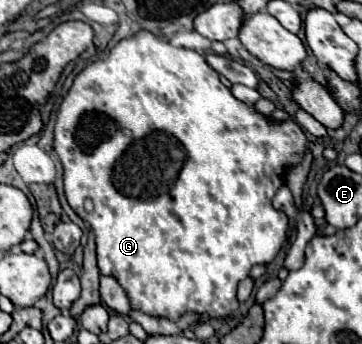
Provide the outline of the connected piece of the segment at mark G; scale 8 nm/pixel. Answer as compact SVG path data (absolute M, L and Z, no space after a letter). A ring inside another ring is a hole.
M144 29L138 31L134 37L122 39L106 59L90 63L84 71L76 75L68 95L58 109L54 125L54 151L64 167L66 199L74 213L90 225L96 237L100 273L114 277L122 285L122 289L130 297L132 309L154 317L166 317L170 321L178 321L184 313L206 313L210 319L226 319L238 309L238 281L246 279L254 265L268 265L288 239L288 217L272 207L272 199L276 191L286 183L288 169L292 169L292 165L298 165L308 149L308 137L296 121L274 121L272 117L258 113L252 105L238 101L232 91L220 81L220 75L206 63L204 55L192 49L174 47L164 37L158 37ZM86 199L94 203L92 213L84 211Z

